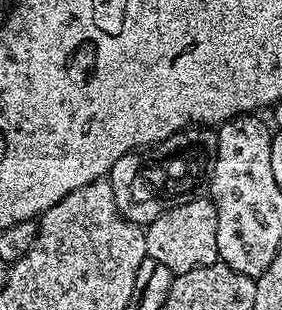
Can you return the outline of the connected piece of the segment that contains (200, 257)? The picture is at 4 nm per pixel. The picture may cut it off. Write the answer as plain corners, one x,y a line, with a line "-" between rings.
200,198
185,199
183,203
161,212
153,223
144,227
148,258
166,265
173,276
190,273
190,269
198,269
219,260
218,213
211,198

